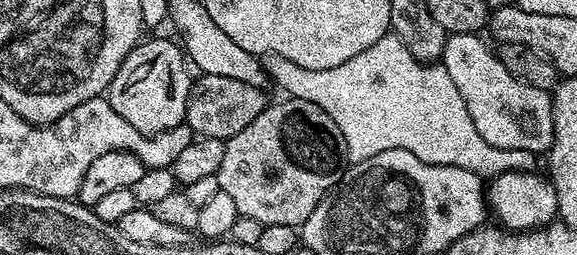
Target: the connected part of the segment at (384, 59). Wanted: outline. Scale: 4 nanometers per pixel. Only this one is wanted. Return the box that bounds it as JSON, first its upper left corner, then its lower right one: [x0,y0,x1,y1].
[268,33,536,173]

